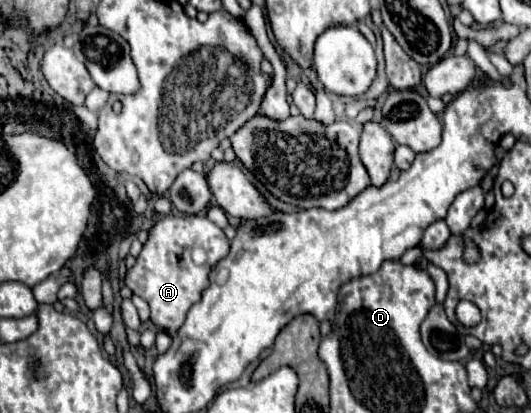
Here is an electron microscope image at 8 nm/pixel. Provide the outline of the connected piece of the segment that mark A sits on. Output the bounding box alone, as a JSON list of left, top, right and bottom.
[125,215,229,335]

